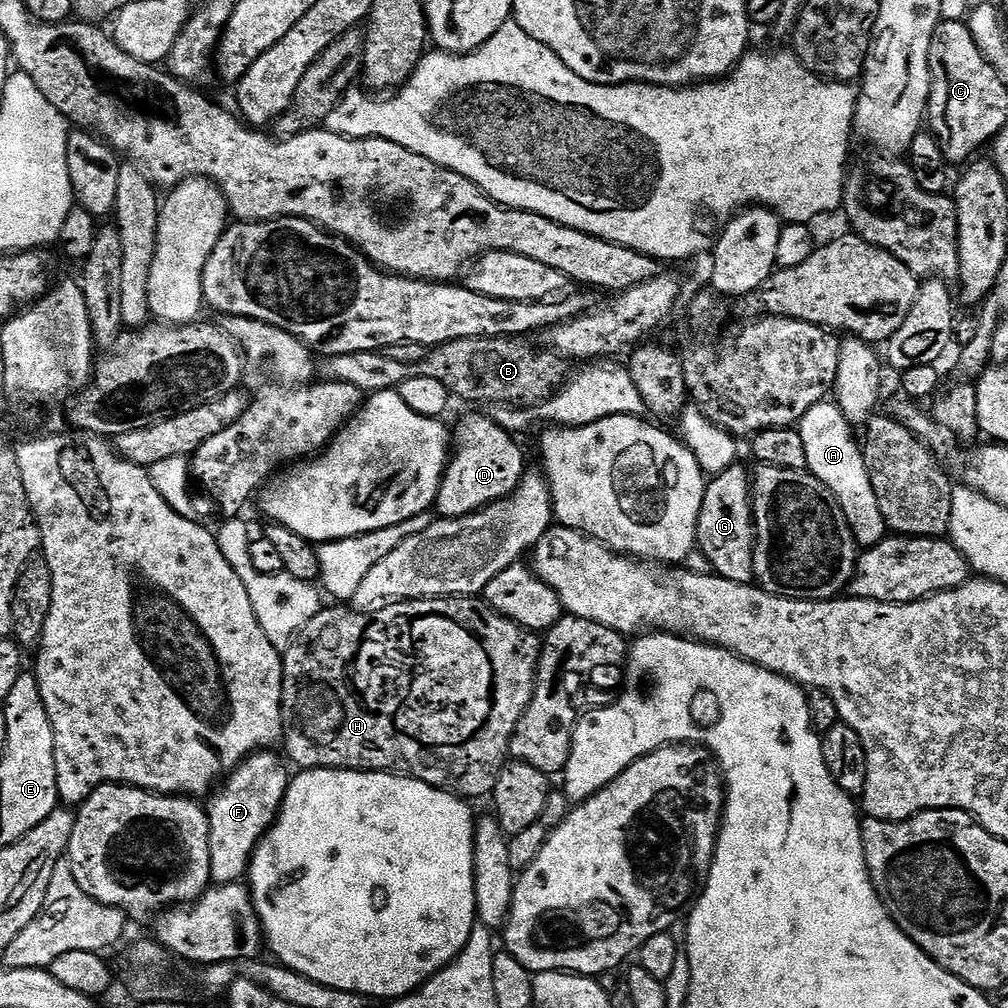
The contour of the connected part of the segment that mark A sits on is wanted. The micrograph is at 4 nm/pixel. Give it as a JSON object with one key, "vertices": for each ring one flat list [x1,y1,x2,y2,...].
{"vertices":[[821,402,815,404,806,414,798,425,798,431,802,438,802,446,806,446,807,471,813,476,817,476,823,484,828,487,830,494,838,502,850,530,854,534,857,545,861,549,872,548,889,535,890,529,888,523,882,518,882,506,878,506,878,494,874,494,874,486,870,482,870,474,866,470,864,461,864,450,861,441,856,440,853,425,849,424,848,419,842,414,840,407,834,402]]}

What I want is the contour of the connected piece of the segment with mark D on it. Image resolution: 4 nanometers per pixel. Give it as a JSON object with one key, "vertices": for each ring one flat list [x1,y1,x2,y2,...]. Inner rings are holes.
{"vertices":[[491,415,464,416,454,424,454,447,436,495,434,512,449,520,474,514,480,508,513,495,524,477,524,452,515,435,496,425]]}

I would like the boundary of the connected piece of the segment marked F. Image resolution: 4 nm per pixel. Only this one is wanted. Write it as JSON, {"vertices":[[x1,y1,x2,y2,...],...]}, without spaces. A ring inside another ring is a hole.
{"vertices":[[261,750,241,760,207,801,212,884,235,884,245,879,252,853,280,815,290,772,284,769,285,761,274,753,272,750]]}

